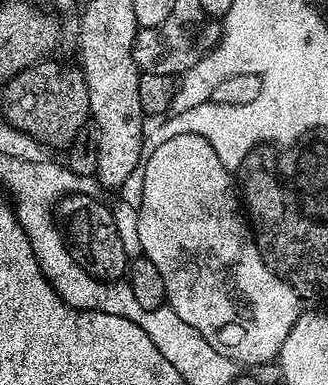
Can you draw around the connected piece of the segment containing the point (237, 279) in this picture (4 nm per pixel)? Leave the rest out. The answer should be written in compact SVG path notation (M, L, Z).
M191 134L172 136L172 140L164 140L164 144L153 147L145 155L140 178L141 174L142 203L138 206L138 242L142 245L141 253L144 257L152 260L152 264L156 264L156 269L160 271L160 276L164 276L168 305L176 312L176 316L180 316L180 320L184 324L196 328L196 332L200 332L200 336L204 336L204 340L208 340L208 344L212 344L212 348L216 348L216 352L228 356L233 362L246 368L253 368L264 365L266 362L275 361L279 357L284 340L288 340L288 332L292 332L292 324L296 324L300 313L300 299L295 290L279 274L273 274L270 271L268 264L260 256L249 221L240 205L240 194L236 189L235 179L234 182L230 179L233 178L231 171L227 170L224 164L220 164L220 156L216 156L216 152L212 152L212 144L208 144L208 140L204 140L204 136L192 136Z

